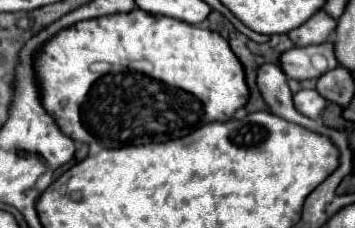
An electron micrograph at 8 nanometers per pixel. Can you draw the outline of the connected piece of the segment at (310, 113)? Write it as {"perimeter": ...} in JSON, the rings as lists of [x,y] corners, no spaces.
{"perimeter":[[[301,89],[299,93],[295,93],[293,103],[297,111],[309,119],[317,119],[325,107],[325,99],[321,99],[321,95],[317,95],[317,91],[311,89]]]}

